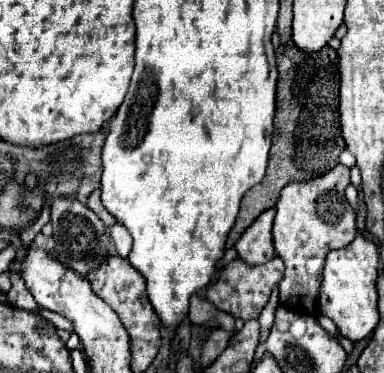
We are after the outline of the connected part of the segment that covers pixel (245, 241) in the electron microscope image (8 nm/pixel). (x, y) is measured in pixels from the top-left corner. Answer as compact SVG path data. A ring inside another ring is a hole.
M266 209L238 239L236 249L238 257L244 259L246 263L260 265L268 263L276 251L272 245L272 225L274 225L274 213L276 209Z

